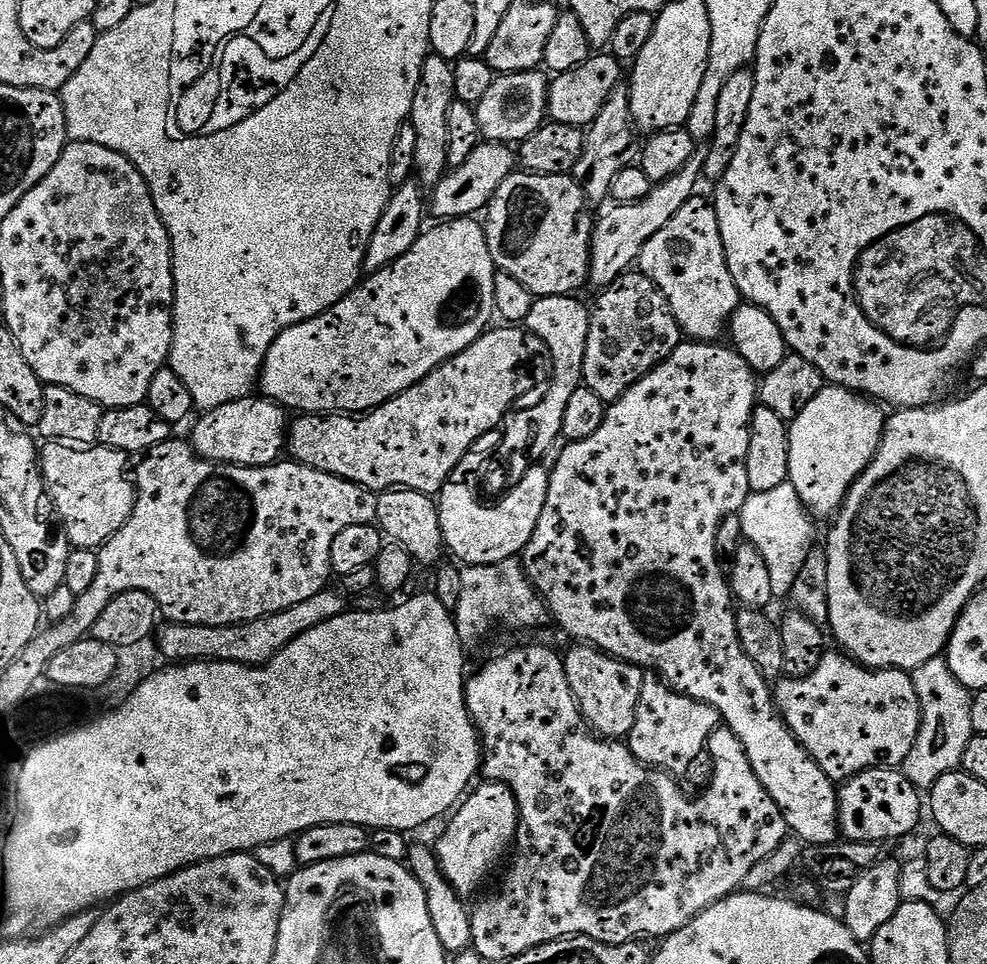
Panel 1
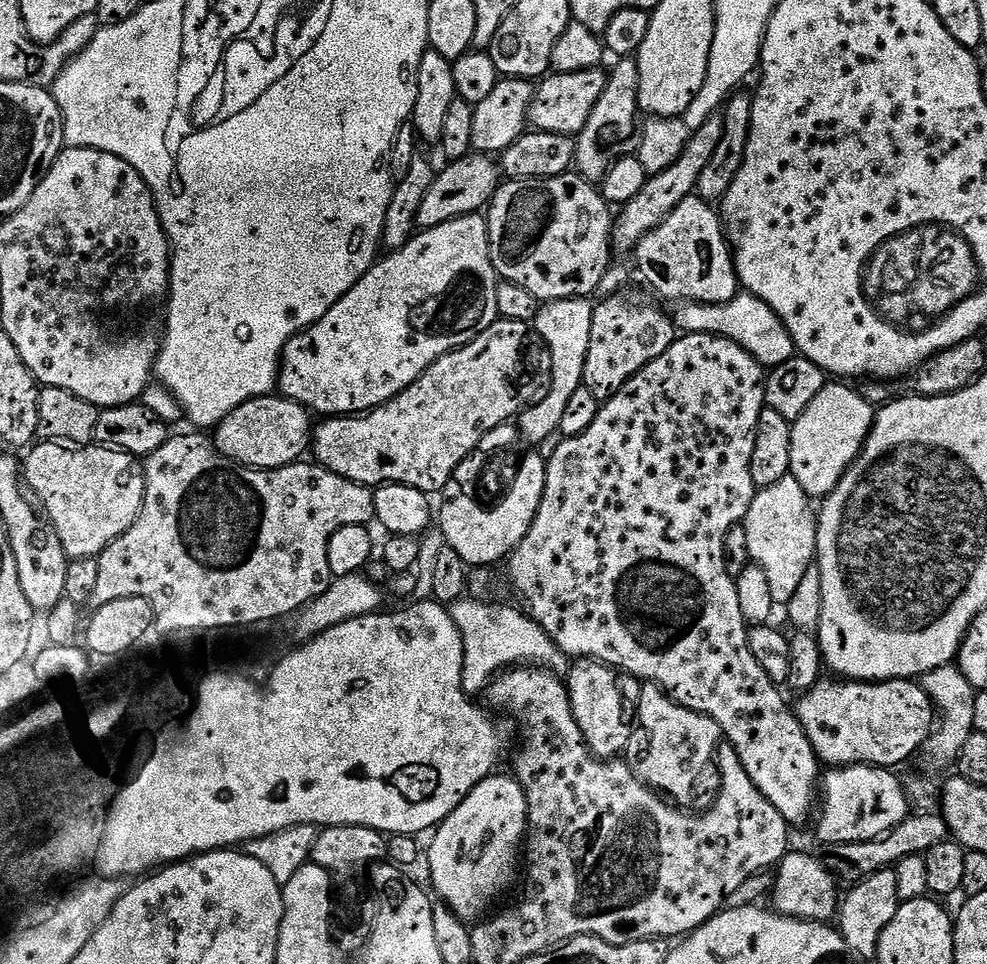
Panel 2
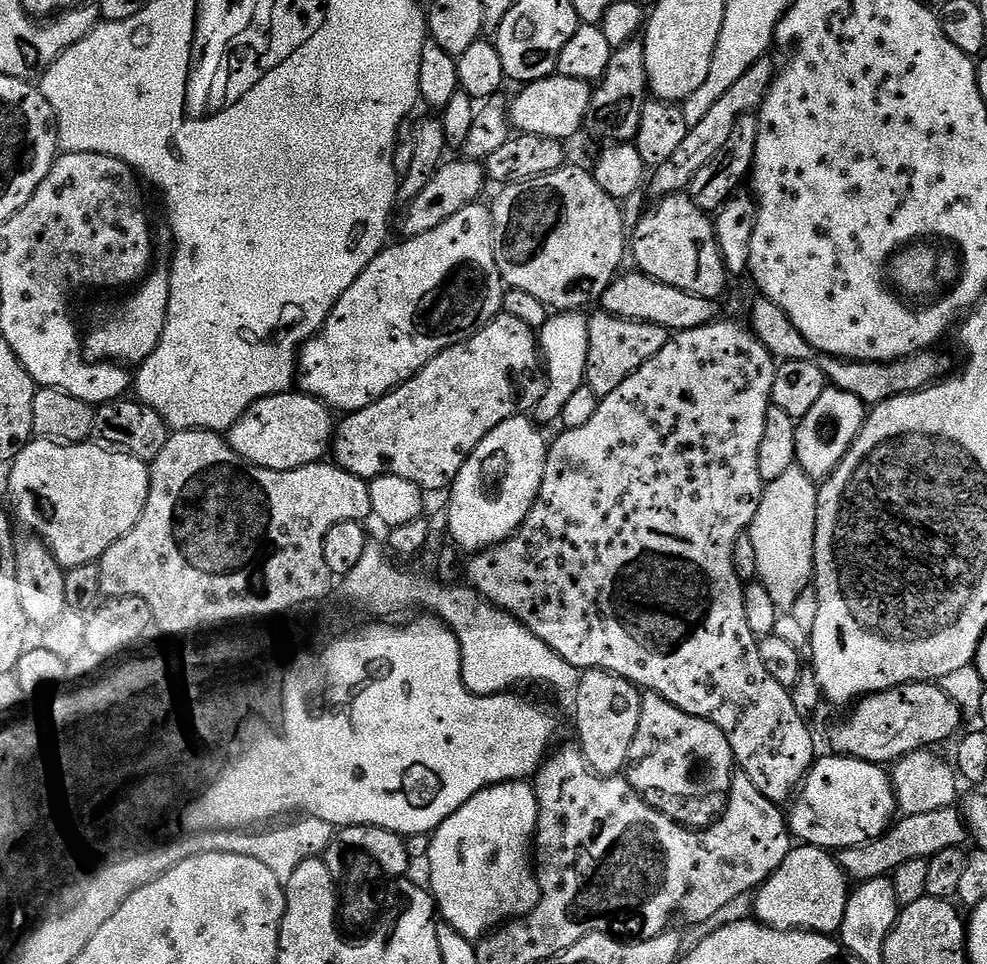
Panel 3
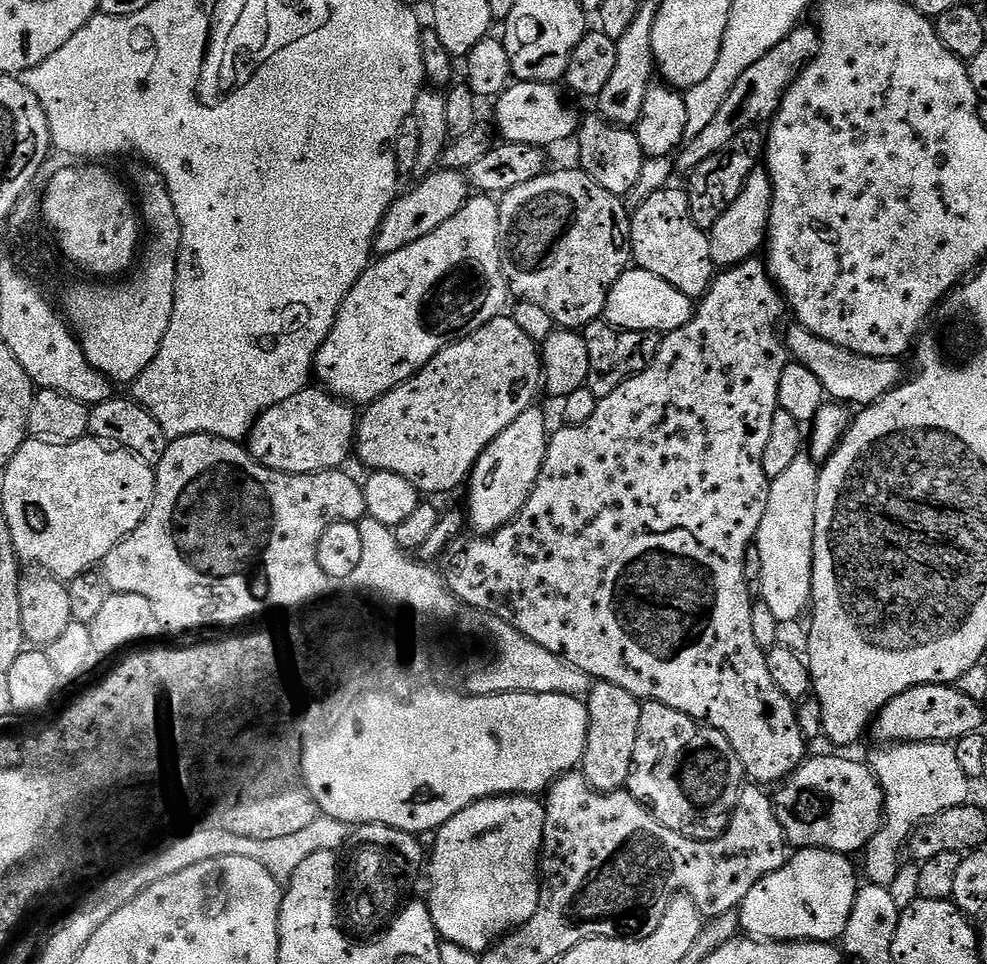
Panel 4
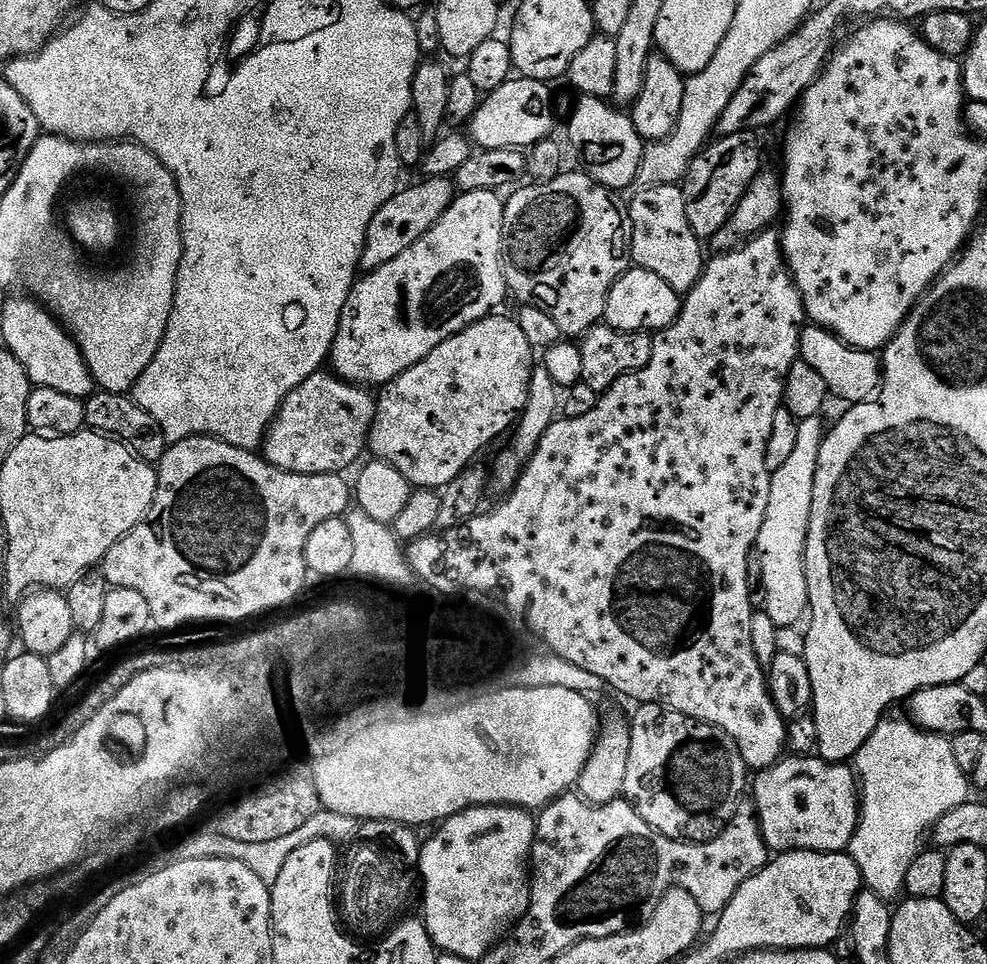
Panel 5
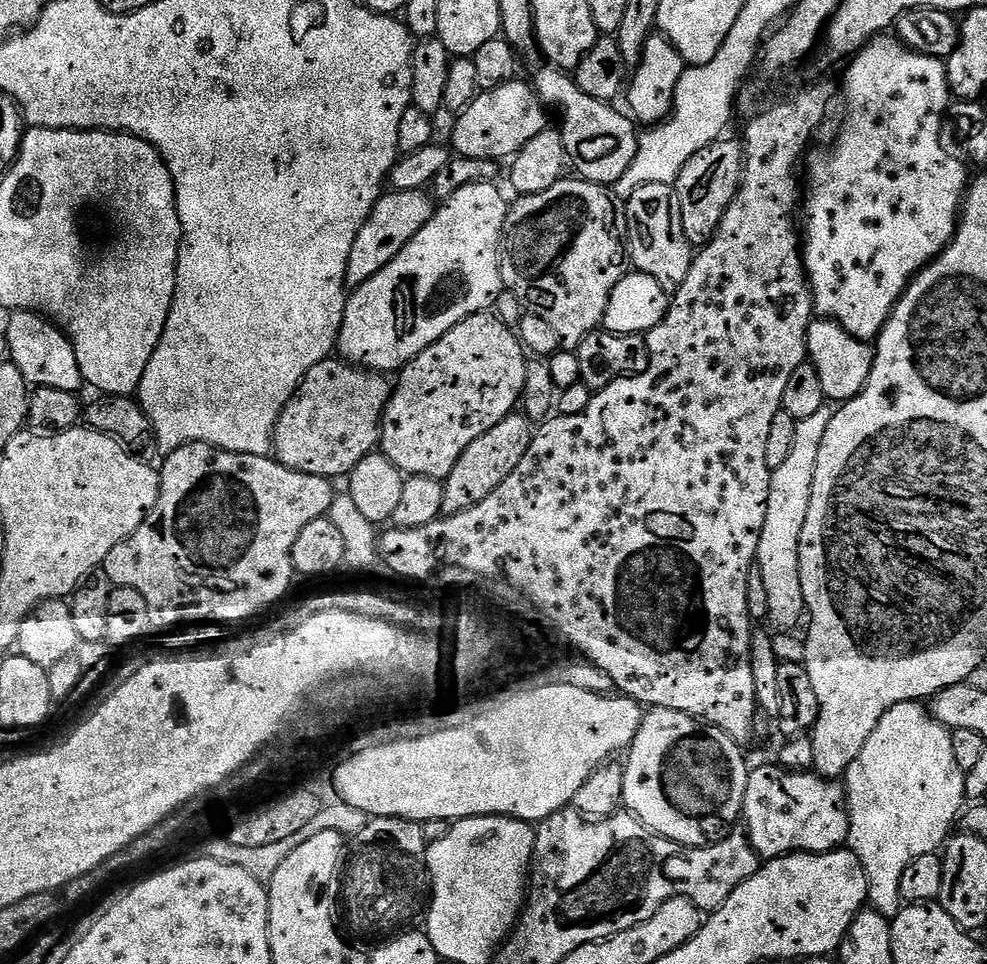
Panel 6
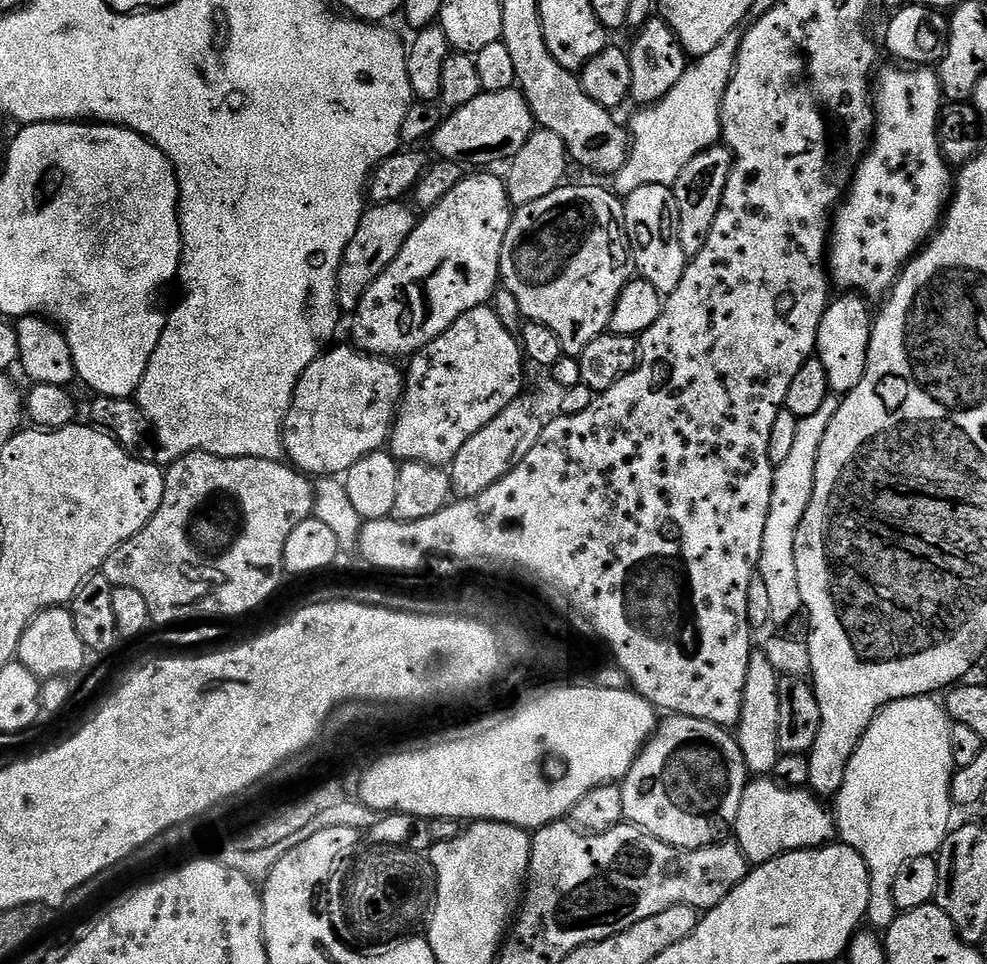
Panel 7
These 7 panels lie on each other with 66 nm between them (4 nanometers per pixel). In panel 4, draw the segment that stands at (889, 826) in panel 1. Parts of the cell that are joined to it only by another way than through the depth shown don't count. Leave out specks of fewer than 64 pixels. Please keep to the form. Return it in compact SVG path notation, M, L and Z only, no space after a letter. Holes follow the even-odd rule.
M836 754L840 756L812 756L809 755L802 763L796 767L788 779L783 781L782 786L777 787L774 792L774 809L776 811L776 818L780 823L781 829L784 832L784 839L789 845L792 844L796 850L823 850L828 854L853 854L859 853L866 848L870 838L876 832L880 831L880 825L884 817L884 792L880 789L880 783L876 781L876 774L872 771L867 763L859 764L856 760L851 760L850 757L844 756L848 754Z

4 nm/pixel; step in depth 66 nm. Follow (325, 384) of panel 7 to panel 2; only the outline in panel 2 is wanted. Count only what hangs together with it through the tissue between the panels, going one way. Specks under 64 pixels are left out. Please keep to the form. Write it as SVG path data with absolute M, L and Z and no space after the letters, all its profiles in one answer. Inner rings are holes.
M279 394L259 396L226 414L226 418L214 429L214 443L218 451L228 460L244 464L248 468L284 468L287 464L295 464L301 459L303 452L309 451L314 431L314 416L298 402L288 400Z

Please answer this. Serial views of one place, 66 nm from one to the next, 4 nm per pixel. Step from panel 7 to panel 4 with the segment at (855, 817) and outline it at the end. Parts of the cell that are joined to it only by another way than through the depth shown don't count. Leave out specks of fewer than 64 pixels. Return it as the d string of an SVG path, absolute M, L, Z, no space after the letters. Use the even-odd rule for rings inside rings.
M901 742L880 746L870 759L870 767L884 792L884 817L880 831L863 849L862 872L868 875L869 884L892 886L900 872L900 848L902 852L913 828L942 810L950 810L950 806L965 803L969 799L970 781L962 774L962 766L958 766L955 747L948 742Z

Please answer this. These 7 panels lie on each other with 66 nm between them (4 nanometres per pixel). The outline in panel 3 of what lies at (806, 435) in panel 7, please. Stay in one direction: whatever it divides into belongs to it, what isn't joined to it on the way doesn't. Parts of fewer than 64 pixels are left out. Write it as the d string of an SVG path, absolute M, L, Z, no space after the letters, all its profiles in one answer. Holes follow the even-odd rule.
M800 467L786 470L779 478L767 481L762 494L762 502L758 502L758 514L754 514L752 527L747 534L753 540L754 553L757 559L758 583L766 586L774 606L781 610L792 610L800 600L804 591L809 591L814 580L816 563L814 562L814 538L818 522L818 491L817 481L811 480Z

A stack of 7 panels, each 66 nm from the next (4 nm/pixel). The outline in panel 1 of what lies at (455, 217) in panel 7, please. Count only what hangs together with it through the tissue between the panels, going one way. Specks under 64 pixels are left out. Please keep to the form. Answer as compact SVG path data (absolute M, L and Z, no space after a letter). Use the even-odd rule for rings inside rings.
M465 218L445 220L435 226L437 228L429 227L421 232L414 242L414 246L410 246L410 250L406 250L406 254L402 254L402 258L398 258L382 270L365 275L360 283L350 290L350 294L346 294L337 304L330 306L330 310L326 310L306 322L285 328L278 334L278 338L272 343L264 359L264 369L260 372L258 388L259 391L264 391L261 392L263 399L274 400L281 408L291 410L296 414L363 414L371 412L380 404L393 400L398 394L410 390L410 386L422 382L422 378L426 378L450 358L462 354L462 350L466 350L466 346L470 346L477 338L489 331L496 311L494 278L498 269L494 258L490 258L490 246L486 242L483 223L476 218Z

